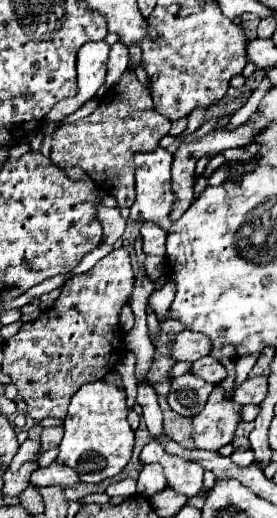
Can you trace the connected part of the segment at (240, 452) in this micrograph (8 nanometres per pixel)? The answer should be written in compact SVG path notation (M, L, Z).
M240 447L240 449L236 449L236 451L230 455L230 459L232 459L236 465L240 465L240 467L248 467L248 465L254 463L254 451Z

